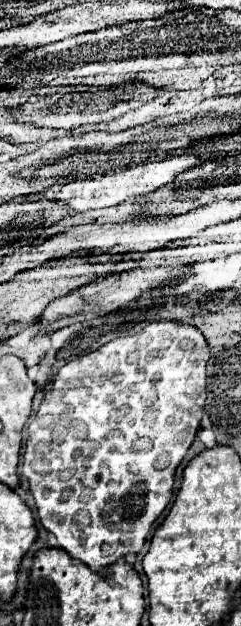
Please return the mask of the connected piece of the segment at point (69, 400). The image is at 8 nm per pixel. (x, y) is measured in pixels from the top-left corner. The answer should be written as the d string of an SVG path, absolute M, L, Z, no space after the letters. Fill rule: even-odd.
M152 322L148 324L142 332L130 334L124 338L116 338L102 346L98 352L84 354L76 358L74 362L68 362L64 368L60 368L58 378L54 380L52 388L46 392L40 410L30 418L28 422L28 444L24 452L24 464L22 464L22 476L28 478L30 482L30 492L36 500L38 516L42 526L52 532L62 546L72 558L82 560L88 564L94 572L100 572L102 568L118 562L120 558L126 558L128 554L138 554L144 548L144 542L150 540L152 536L152 526L160 518L160 514L166 510L166 506L172 500L174 492L174 474L180 462L184 460L188 448L192 446L196 432L200 428L202 412L204 412L204 402L206 402L206 364L210 358L208 344L200 330L176 322Z

